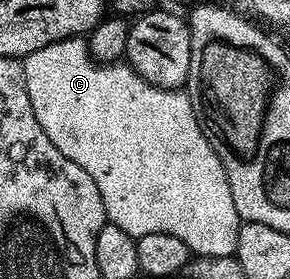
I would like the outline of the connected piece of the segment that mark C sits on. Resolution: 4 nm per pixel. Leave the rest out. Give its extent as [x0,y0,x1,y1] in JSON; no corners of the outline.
[21,37,238,257]

